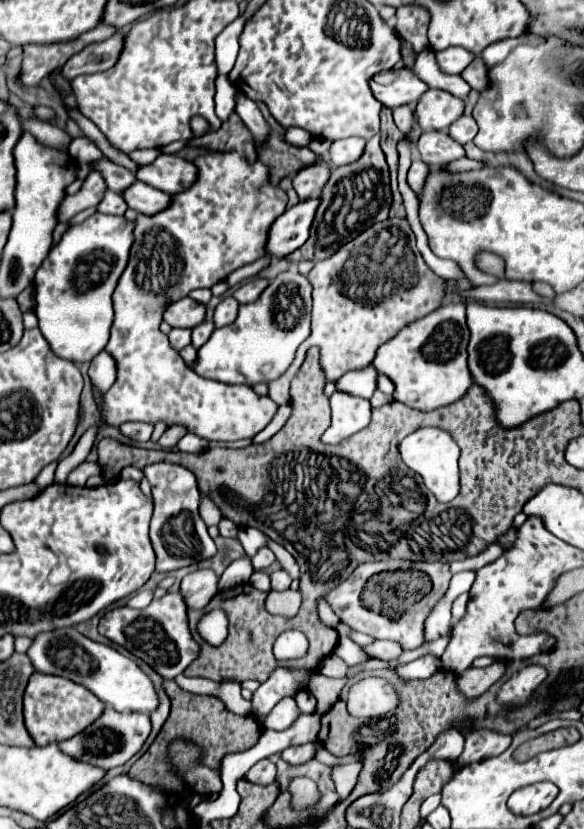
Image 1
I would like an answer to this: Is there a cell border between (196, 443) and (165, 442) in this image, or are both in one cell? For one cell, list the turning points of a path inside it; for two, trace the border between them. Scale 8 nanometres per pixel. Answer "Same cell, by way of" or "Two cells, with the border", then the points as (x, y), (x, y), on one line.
Two cells, with the border (175, 449), (177, 443), (179, 443), (179, 441), (188, 432)

